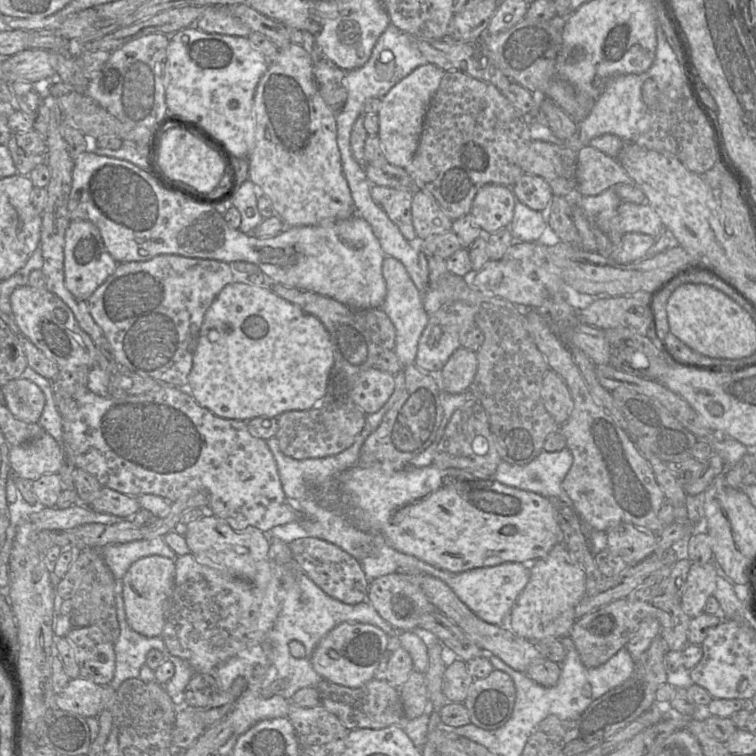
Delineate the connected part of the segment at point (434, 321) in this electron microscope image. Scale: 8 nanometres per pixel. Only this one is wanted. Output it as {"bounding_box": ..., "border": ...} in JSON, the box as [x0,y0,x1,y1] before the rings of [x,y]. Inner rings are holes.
{"bounding_box":[415,301,475,373],"border":[[[455,301],[444,305],[429,316],[418,344],[415,365],[425,373],[439,373],[449,357],[463,346],[466,333],[475,326],[475,309],[467,303]]]}

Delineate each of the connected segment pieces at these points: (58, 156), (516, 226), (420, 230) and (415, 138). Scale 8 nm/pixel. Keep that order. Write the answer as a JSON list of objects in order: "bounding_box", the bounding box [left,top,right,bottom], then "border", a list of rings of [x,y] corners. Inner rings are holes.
[{"bounding_box":[40,96,111,352],"border":[[[49,96],[42,97],[45,105],[50,108],[50,120],[46,136],[46,145],[48,151],[47,165],[50,170],[50,181],[46,187],[47,201],[42,212],[42,225],[40,246],[42,249],[43,267],[42,272],[45,276],[46,289],[61,299],[73,312],[79,327],[90,336],[95,347],[101,352],[111,352],[111,347],[104,336],[101,328],[94,322],[91,317],[87,302],[75,298],[65,287],[64,284],[64,243],[65,233],[69,225],[68,201],[72,188],[72,171],[74,159],[70,156],[67,144],[60,132],[60,123],[63,115],[54,98]]]},{"bounding_box":[509,201,549,243],"border":[[[519,201],[515,203],[509,227],[514,241],[537,243],[543,241],[549,233],[547,214],[532,210]]]},{"bounding_box":[412,190,453,241],"border":[[[416,190],[413,196],[412,222],[418,241],[451,231],[453,223],[435,198],[422,190]]]},{"bounding_box":[378,65,445,168],"border":[[[422,65],[398,82],[381,99],[378,138],[389,164],[406,168],[412,161],[419,145],[427,110],[444,73],[445,71],[436,65]]]}]

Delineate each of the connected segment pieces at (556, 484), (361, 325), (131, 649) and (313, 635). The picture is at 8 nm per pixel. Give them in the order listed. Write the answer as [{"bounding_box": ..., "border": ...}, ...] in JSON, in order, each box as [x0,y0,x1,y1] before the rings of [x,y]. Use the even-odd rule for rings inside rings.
[{"bounding_box":[493,447,573,508],"border":[[[566,447],[555,452],[542,451],[526,465],[501,461],[493,479],[503,485],[531,491],[546,498],[557,498],[573,508],[571,499],[562,488],[562,481],[572,463],[573,456]]]},{"bounding_box":[272,284,396,459],"border":[[[273,284],[272,291],[288,302],[299,306],[304,312],[319,319],[329,333],[333,345],[334,365],[330,371],[324,397],[309,410],[288,411],[277,417],[278,430],[275,438],[280,451],[293,459],[323,458],[336,455],[349,448],[362,431],[366,414],[354,403],[352,389],[358,376],[369,368],[374,368],[378,357],[385,351],[394,351],[396,342],[395,327],[381,309],[353,309],[344,304],[314,292]]]},{"bounding_box":[109,580,168,691],"border":[[[116,580],[115,603],[120,635],[114,643],[115,672],[109,685],[117,691],[121,684],[130,678],[139,678],[140,669],[145,664],[147,654],[156,649],[168,660],[168,652],[161,637],[147,638],[132,630],[126,620],[122,586]]]},{"bounding_box":[267,559,400,701],"border":[[[295,559],[291,565],[274,563],[275,576],[279,579],[283,589],[283,602],[273,629],[270,631],[267,642],[270,645],[267,657],[277,670],[277,679],[288,679],[289,685],[283,691],[283,697],[290,701],[293,695],[302,688],[316,687],[322,677],[314,670],[311,662],[313,652],[319,641],[333,628],[343,622],[372,624],[390,634],[390,643],[376,672],[375,679],[386,680],[388,661],[392,651],[400,646],[398,633],[386,622],[368,601],[359,604],[345,604],[326,594],[317,586],[299,567]],[[291,641],[298,641],[305,647],[305,656],[295,658],[290,652]]]}]

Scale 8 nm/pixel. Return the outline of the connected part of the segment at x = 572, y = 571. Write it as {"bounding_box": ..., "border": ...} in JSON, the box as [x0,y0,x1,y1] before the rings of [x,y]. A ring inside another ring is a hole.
{"bounding_box":[510,541,585,642],"border":[[[563,541],[558,542],[545,557],[527,566],[530,578],[510,611],[511,631],[532,642],[569,636],[576,621],[575,607],[585,595],[584,570],[570,557]]]}

